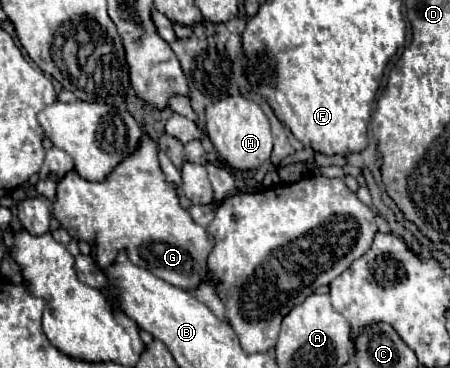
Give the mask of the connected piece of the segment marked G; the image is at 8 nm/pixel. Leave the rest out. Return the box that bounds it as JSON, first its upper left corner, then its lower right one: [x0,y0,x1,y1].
[53,135,215,291]

